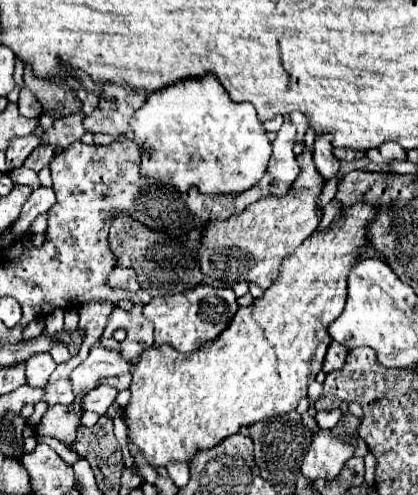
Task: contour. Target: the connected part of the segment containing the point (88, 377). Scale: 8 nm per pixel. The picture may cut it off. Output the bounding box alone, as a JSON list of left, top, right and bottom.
[73,346,131,394]

